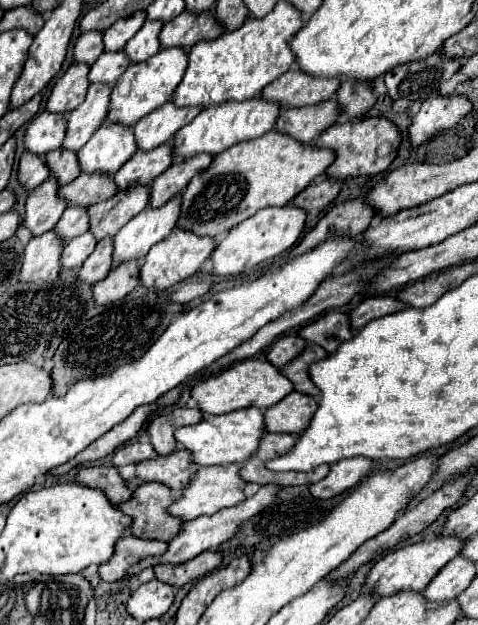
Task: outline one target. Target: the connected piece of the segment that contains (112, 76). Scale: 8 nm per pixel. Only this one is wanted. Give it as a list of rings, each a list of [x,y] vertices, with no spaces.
[[[115,51],[115,53],[103,53],[89,69],[89,83],[115,83],[121,73],[129,67],[129,61],[125,57],[123,51]]]

